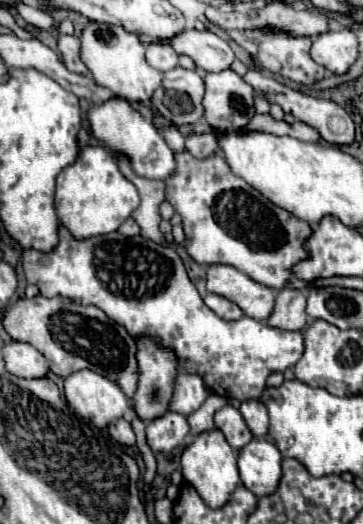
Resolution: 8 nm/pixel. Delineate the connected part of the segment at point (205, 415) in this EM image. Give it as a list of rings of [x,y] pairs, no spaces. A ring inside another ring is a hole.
[[[210,396],[194,414],[188,416],[188,424],[190,424],[190,434],[192,436],[198,436],[202,432],[208,432],[214,428],[214,422],[212,422],[212,416],[216,410],[220,410],[222,406],[226,404],[226,400],[222,396]]]

